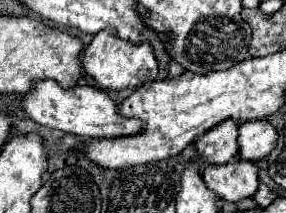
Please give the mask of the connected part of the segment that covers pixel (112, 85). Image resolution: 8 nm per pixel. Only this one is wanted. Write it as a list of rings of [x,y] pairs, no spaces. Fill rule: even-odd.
[[[103,29],[93,37],[93,41],[83,49],[83,71],[91,77],[101,89],[107,91],[123,91],[123,89],[139,89],[141,85],[149,85],[157,79],[159,63],[153,57],[151,45],[135,45],[123,41],[113,33],[113,29]]]

